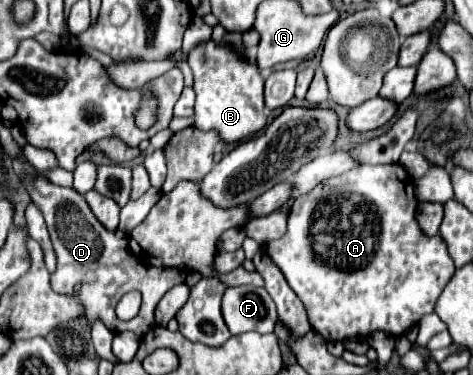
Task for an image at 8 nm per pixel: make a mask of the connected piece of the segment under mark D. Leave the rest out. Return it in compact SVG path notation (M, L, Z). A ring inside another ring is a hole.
M35 177L33 181L25 181L25 187L35 203L35 207L43 213L55 253L57 253L57 271L51 275L51 285L61 295L77 295L79 303L83 305L85 319L89 325L95 321L103 321L109 331L133 331L135 335L143 337L147 329L155 325L153 311L159 299L175 285L185 281L185 273L181 269L159 269L143 265L129 249L127 235L123 231L107 231L95 219L89 205L85 203L83 195L75 189L57 187L45 181L43 177ZM83 281L85 285L75 293L75 283ZM129 293L141 293L141 309L137 317L131 321L121 321L115 315L115 305L119 299Z

